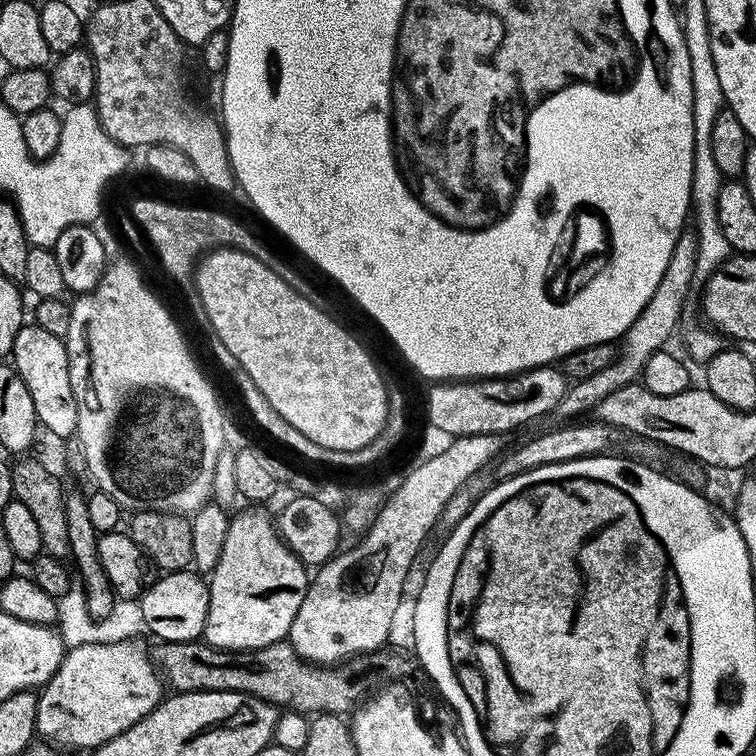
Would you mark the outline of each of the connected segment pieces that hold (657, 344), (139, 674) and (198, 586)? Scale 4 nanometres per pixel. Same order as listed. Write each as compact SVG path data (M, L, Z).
M695 231L681 232L678 242L674 246L674 254L670 254L670 262L666 262L666 271L663 272L662 279L658 281L654 294L650 294L650 302L646 302L646 306L642 306L642 314L638 314L638 318L634 318L634 322L625 330L614 362L606 370L594 374L594 378L582 378L575 381L565 391L564 397L554 409L554 414L559 417L559 421L566 422L581 417L578 415L584 412L591 413L598 402L602 402L602 398L607 398L612 391L627 384L637 383L651 356L655 352L665 351L667 344L664 343L675 334L676 327L680 324L680 315L683 314L684 307L688 304L692 280L694 281L697 277L697 258L698 242Z
M135 638L67 649L56 673L39 689L37 733L64 750L91 750L146 718L161 702L162 673L142 641Z
M192 570L182 572L170 572L153 579L144 589L143 596L139 597L142 606L145 626L149 633L157 636L157 641L177 644L187 640L199 641L204 634L206 618L208 617L208 585L203 575Z

